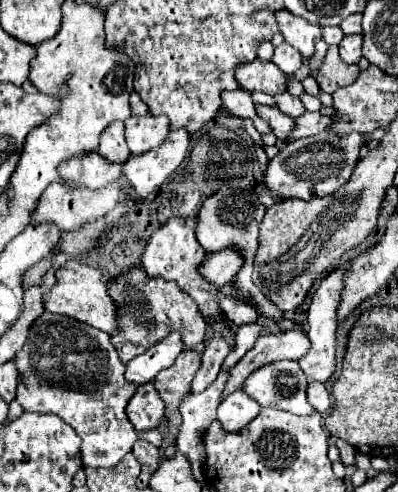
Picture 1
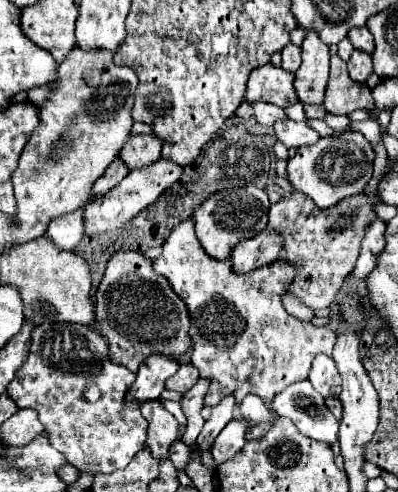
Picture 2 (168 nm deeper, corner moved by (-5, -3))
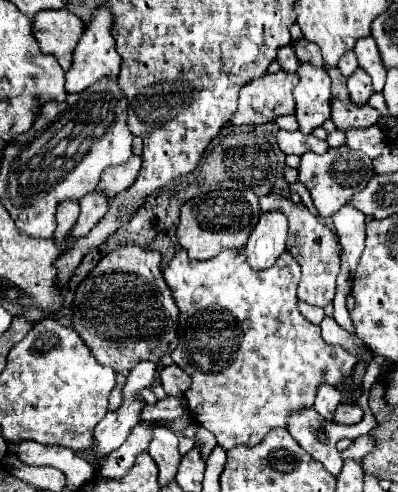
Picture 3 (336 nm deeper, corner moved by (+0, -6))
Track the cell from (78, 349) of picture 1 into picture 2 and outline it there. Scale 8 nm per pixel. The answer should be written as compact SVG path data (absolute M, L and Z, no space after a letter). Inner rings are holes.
M42 323L32 333L30 357L18 369L14 381L10 381L8 395L20 409L30 407L38 411L50 441L54 441L58 451L66 453L70 465L88 475L108 475L124 469L146 443L146 419L140 413L140 403L126 399L134 381L136 373L110 361L108 341L96 329L76 323Z

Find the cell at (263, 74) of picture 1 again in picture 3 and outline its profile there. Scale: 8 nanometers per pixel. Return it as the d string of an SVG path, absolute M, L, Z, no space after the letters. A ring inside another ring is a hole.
M279 70L277 74L265 74L239 92L239 110L231 116L231 124L267 124L279 116L295 114L293 88L299 82L297 74Z

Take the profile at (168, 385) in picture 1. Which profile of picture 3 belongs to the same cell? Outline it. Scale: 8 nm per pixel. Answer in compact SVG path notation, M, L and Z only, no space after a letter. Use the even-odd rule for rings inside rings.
M175 364L161 368L159 380L161 380L163 390L173 396L183 396L185 388L189 388L189 376L181 368L177 368Z

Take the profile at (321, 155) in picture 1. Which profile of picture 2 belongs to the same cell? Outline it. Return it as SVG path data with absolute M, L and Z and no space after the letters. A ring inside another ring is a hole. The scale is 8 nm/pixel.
M344 131L330 137L322 137L314 145L302 145L296 155L288 159L288 181L292 187L308 195L320 209L338 203L342 197L362 193L372 177L374 149L360 131Z

